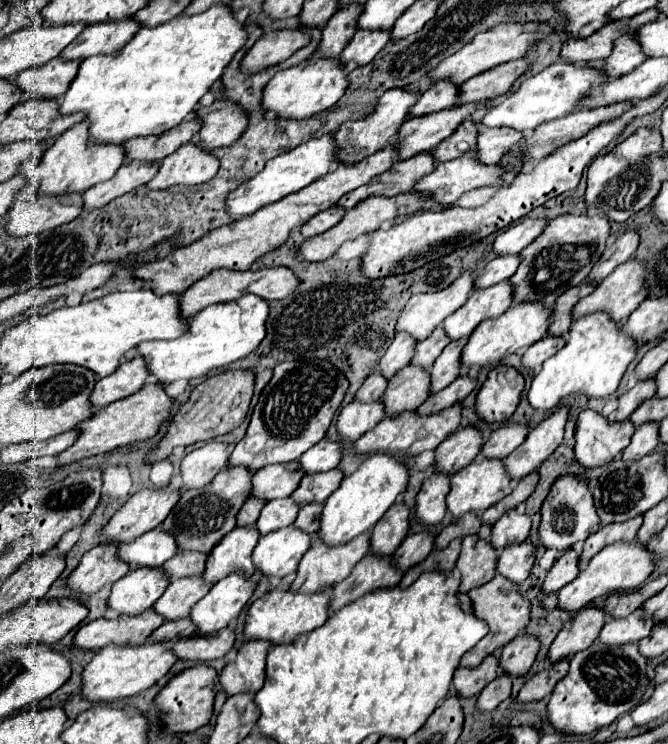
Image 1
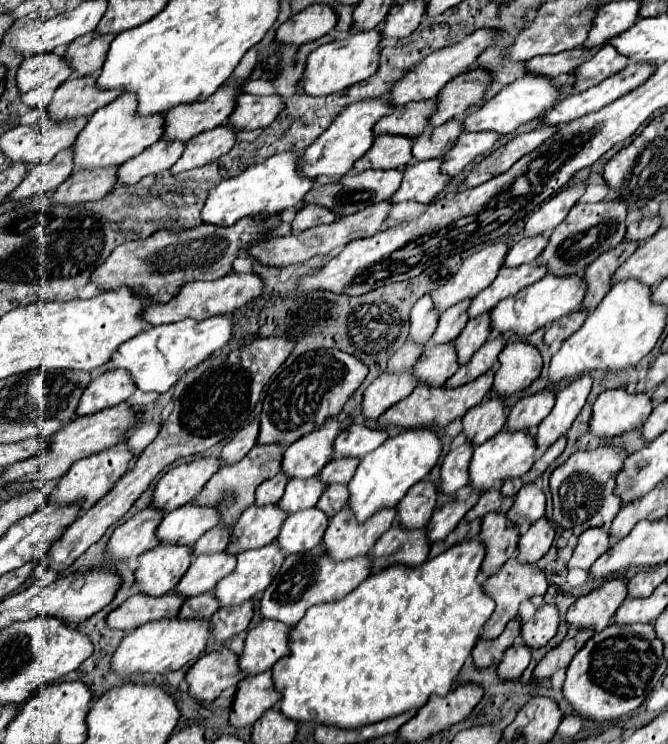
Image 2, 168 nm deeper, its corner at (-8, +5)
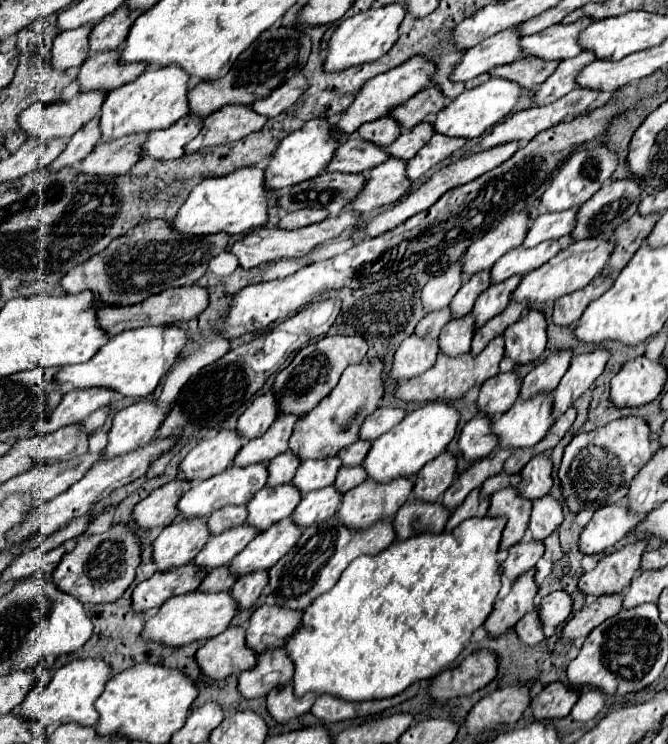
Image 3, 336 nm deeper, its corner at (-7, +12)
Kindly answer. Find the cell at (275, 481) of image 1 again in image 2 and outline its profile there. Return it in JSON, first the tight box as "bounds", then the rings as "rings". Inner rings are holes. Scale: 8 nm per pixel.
{"bounds":[282,411,348,479],"rings":[[[342,411],[340,415],[334,415],[324,427],[318,427],[316,431],[310,431],[308,435],[302,435],[296,443],[292,443],[282,461],[282,471],[290,477],[308,479],[318,475],[326,463],[332,461],[332,443],[336,435],[346,427],[348,413]]]}

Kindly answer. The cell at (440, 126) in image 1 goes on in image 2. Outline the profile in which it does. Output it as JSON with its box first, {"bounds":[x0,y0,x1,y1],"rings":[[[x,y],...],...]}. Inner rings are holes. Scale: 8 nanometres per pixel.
{"bounds":[354,135,414,171],"rings":[[[378,135],[376,143],[372,143],[372,151],[368,155],[362,155],[354,163],[356,171],[366,171],[366,169],[402,169],[412,161],[410,149],[412,149],[414,139],[408,137],[396,137],[396,135]]]}

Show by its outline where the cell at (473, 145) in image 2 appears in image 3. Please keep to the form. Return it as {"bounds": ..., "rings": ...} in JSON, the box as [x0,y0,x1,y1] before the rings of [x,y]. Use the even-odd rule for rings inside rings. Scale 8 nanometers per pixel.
{"bounds":[407,134,467,180],"rings":[[[435,134],[431,138],[431,142],[427,146],[423,146],[417,156],[407,164],[407,176],[411,180],[417,180],[421,176],[425,176],[433,166],[437,166],[439,162],[447,160],[451,154],[455,154],[457,150],[461,150],[465,146],[467,138],[451,138],[451,136],[443,136],[443,134]]]}

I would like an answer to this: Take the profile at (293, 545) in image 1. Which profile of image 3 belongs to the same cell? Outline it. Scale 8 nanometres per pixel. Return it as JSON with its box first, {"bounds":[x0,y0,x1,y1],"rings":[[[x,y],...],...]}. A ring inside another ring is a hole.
{"bounds":[291,486,341,530],"rings":[[[327,486],[327,488],[305,494],[301,502],[297,504],[297,508],[293,510],[291,520],[301,530],[305,530],[313,524],[321,524],[327,518],[335,516],[339,504],[341,504],[341,494],[333,486]]]}

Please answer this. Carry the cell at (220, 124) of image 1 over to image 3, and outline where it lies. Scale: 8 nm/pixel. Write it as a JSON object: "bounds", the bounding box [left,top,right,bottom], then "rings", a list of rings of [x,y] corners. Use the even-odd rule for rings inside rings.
{"bounds":[251,76,307,116],"rings":[[[293,76],[289,80],[285,80],[281,86],[277,86],[269,96],[257,100],[255,104],[251,104],[251,108],[261,114],[261,116],[279,116],[281,112],[285,112],[289,106],[293,106],[299,96],[305,92],[307,88],[307,80],[303,76]]]}

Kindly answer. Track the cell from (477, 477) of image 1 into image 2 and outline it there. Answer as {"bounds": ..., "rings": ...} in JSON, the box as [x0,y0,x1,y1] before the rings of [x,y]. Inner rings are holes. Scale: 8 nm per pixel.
{"bounds":[470,429,536,491],"rings":[[[502,429],[500,433],[496,433],[492,439],[488,439],[486,443],[478,445],[470,463],[470,487],[478,489],[478,491],[488,491],[494,487],[496,479],[514,479],[514,477],[522,477],[524,473],[530,471],[530,467],[536,461],[536,435],[534,431],[508,431]]]}

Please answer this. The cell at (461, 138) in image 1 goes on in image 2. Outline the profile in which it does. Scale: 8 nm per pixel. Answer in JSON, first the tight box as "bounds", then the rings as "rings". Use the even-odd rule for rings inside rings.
{"bounds":[412,121,462,161],"rings":[[[448,121],[436,129],[424,131],[412,145],[412,157],[418,161],[424,159],[436,159],[446,155],[448,149],[452,149],[452,143],[456,143],[458,135],[462,133],[460,121]]]}

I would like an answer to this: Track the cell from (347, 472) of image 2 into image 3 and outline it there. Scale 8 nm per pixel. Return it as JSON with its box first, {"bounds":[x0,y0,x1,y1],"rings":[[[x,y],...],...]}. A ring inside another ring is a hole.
{"bounds":[339,440,371,466],"rings":[[[357,440],[357,442],[353,442],[351,446],[343,448],[343,450],[339,452],[339,458],[341,458],[343,466],[359,466],[359,464],[365,460],[369,448],[371,448],[371,442]]]}

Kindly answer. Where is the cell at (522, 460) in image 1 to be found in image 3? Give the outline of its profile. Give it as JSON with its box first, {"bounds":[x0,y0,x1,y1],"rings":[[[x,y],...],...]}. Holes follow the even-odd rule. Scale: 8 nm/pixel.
{"bounds":[553,350,609,414],"rings":[[[595,350],[591,354],[581,354],[571,360],[569,370],[561,378],[555,398],[553,398],[553,414],[563,414],[571,404],[597,380],[597,376],[603,372],[605,362],[609,358],[609,352]]]}

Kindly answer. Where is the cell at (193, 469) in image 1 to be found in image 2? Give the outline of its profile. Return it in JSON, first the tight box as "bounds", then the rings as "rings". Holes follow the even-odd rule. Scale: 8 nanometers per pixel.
{"bounds":[220,419,260,465],"rings":[[[254,419],[250,425],[246,425],[244,429],[240,429],[240,431],[236,433],[236,437],[220,451],[220,459],[222,459],[226,465],[240,461],[240,459],[256,445],[258,431],[260,431],[260,421]]]}

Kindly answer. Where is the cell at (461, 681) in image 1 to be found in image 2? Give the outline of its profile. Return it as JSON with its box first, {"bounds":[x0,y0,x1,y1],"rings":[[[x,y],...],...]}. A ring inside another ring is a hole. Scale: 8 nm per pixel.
{"bounds":[472,615,522,669],"rings":[[[518,615],[518,619],[512,619],[506,627],[506,631],[500,633],[498,639],[478,639],[476,647],[472,649],[472,659],[474,665],[478,669],[486,669],[494,663],[500,663],[504,651],[512,645],[512,641],[520,635],[520,627],[522,627],[522,619]]]}

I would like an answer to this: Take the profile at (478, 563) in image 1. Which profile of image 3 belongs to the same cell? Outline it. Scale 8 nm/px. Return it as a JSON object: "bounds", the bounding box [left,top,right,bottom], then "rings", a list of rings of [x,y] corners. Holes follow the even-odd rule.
{"bounds":[489,488,531,550],"rings":[[[503,488],[491,496],[489,504],[489,516],[505,516],[507,524],[501,536],[499,550],[507,550],[513,544],[521,542],[527,524],[529,524],[529,514],[531,514],[531,500],[519,498],[515,488]]]}

